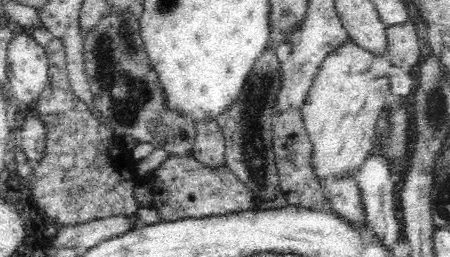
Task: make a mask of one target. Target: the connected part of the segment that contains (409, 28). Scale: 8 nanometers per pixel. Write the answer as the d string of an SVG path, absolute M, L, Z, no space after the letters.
M405 21L389 27L390 51L393 65L399 67L415 67L421 61L421 43L419 33L413 21Z

